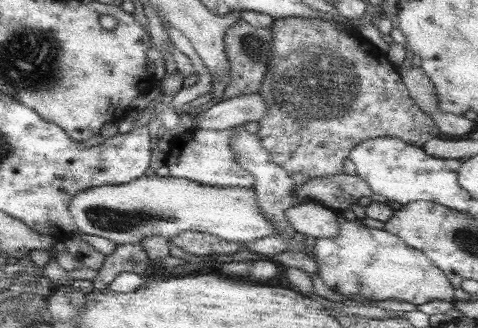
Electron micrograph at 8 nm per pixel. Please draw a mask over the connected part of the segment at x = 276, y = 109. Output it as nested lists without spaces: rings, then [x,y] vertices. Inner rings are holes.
[[[320,17],[280,18],[273,20],[270,29],[272,34],[271,56],[268,65],[266,65],[265,74],[258,91],[258,95],[266,104],[267,113],[257,121],[259,128],[255,135],[260,140],[261,146],[268,152],[269,158],[278,167],[283,167],[289,174],[300,172],[309,178],[326,177],[334,174],[342,174],[342,163],[348,157],[349,151],[355,145],[367,139],[374,137],[395,137],[408,145],[421,147],[425,141],[438,137],[438,128],[434,125],[430,115],[424,113],[417,105],[414,105],[414,102],[408,97],[406,88],[398,74],[397,67],[390,63],[386,59],[385,54],[376,49],[368,40],[360,38],[355,34],[338,31],[331,23],[324,21]]]

